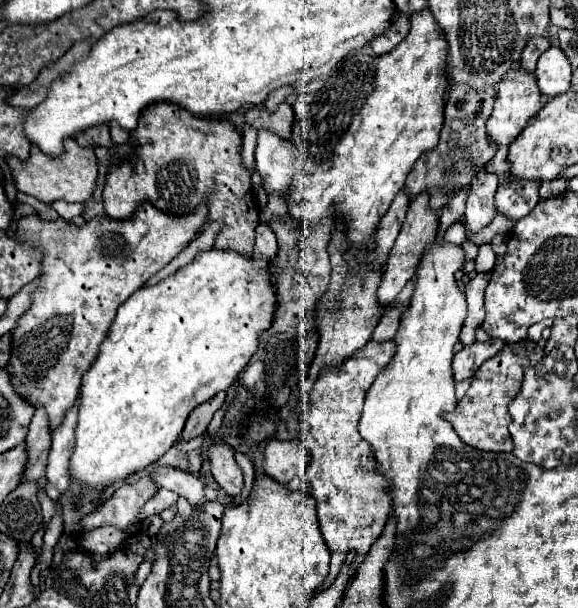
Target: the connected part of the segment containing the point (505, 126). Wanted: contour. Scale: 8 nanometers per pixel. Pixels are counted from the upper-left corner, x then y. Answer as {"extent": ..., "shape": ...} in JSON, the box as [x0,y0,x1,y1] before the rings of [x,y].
{"extent":[487,68,543,178],"shape":[[[523,68],[509,70],[497,86],[499,88],[497,88],[497,98],[495,98],[495,108],[493,108],[491,118],[487,120],[487,132],[489,132],[489,138],[499,144],[499,150],[493,156],[493,160],[487,164],[487,170],[497,172],[501,178],[505,178],[509,170],[507,148],[519,136],[519,132],[527,126],[527,122],[541,110],[543,98],[541,98],[541,92],[537,90],[537,80],[533,78],[533,72],[527,72]]]}

